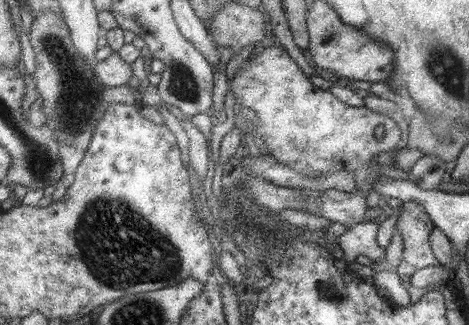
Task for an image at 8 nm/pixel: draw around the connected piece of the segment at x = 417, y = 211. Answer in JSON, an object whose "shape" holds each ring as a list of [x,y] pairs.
{"shape":[[[414,201],[401,205],[395,222],[395,231],[402,238],[401,261],[396,267],[402,288],[409,294],[409,302],[414,304],[424,292],[438,290],[440,285],[429,284],[416,288],[410,284],[411,274],[426,266],[440,265],[429,246],[430,231],[433,223],[424,212],[424,208]]]}

